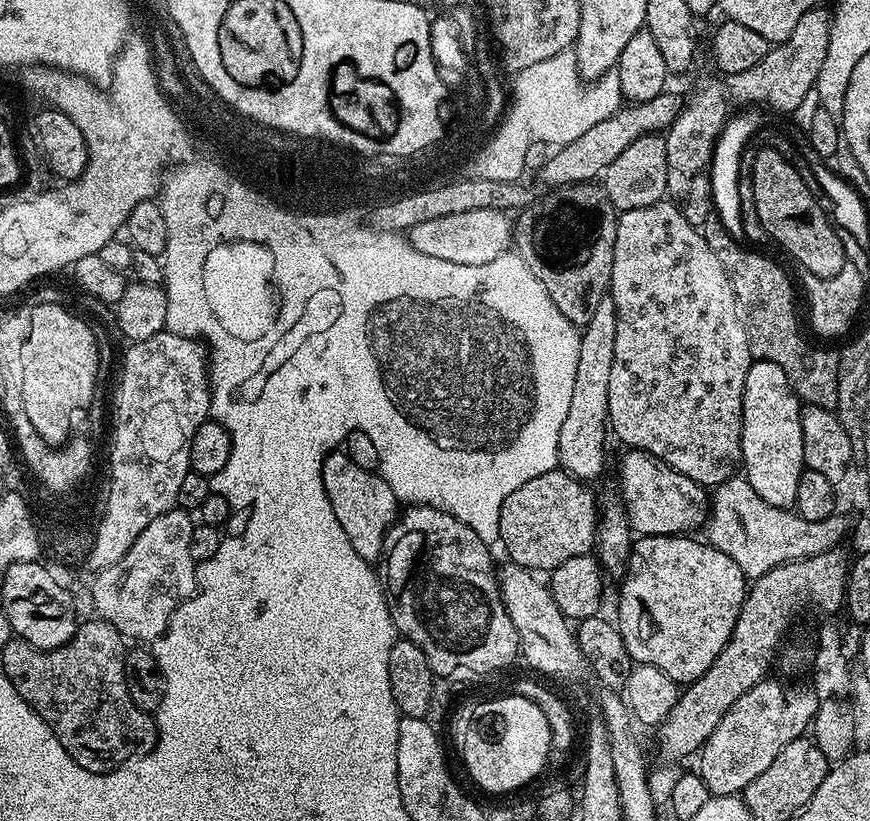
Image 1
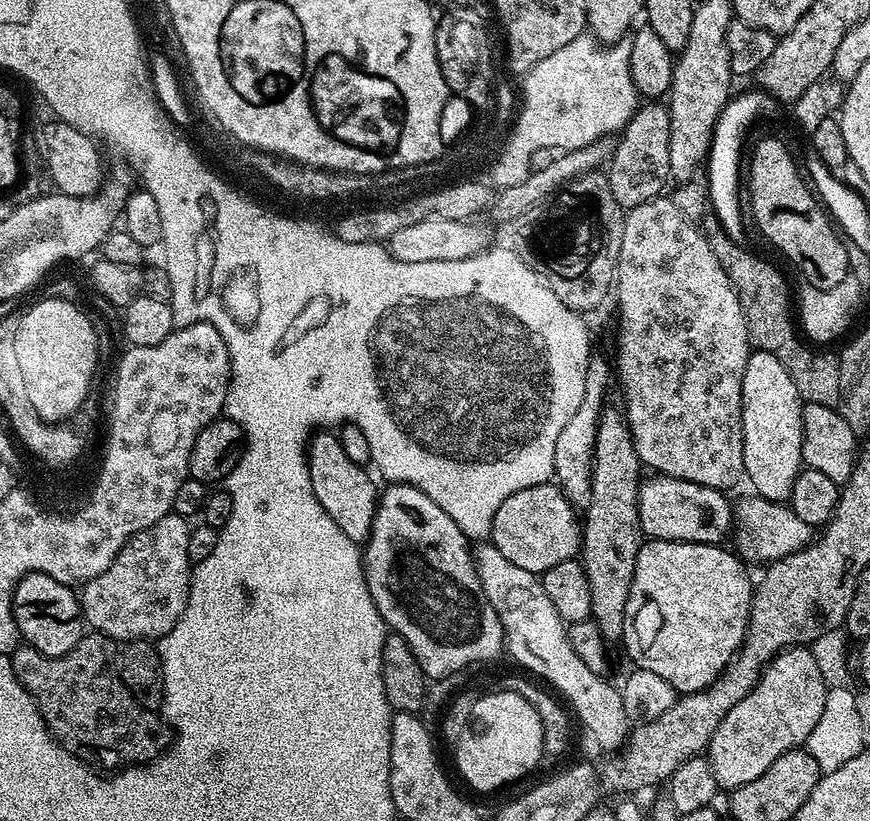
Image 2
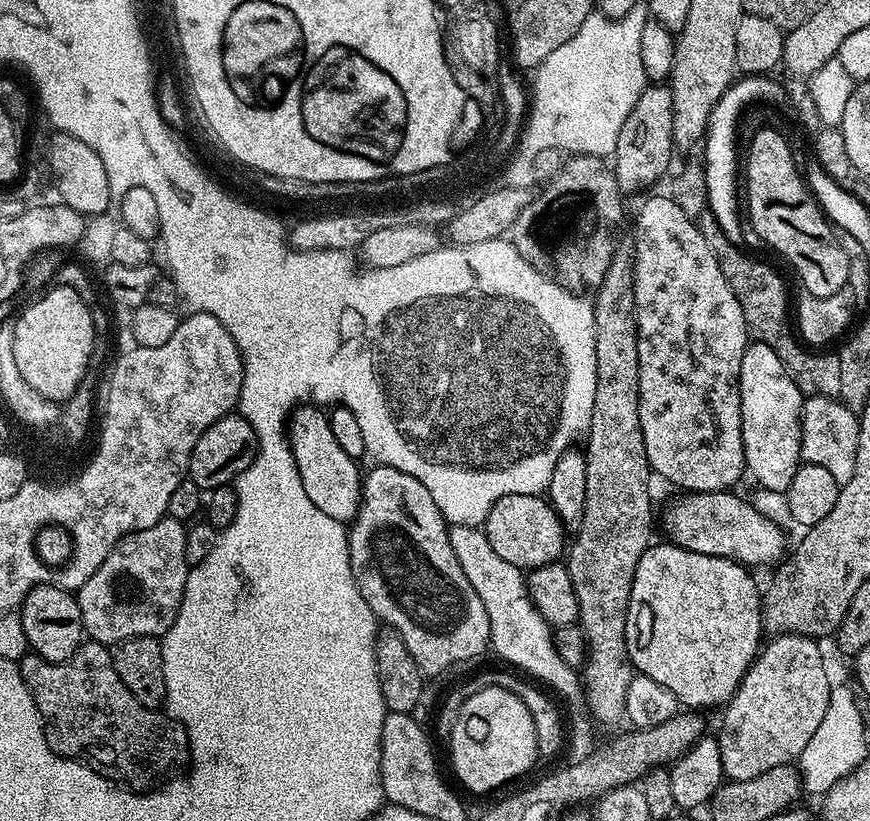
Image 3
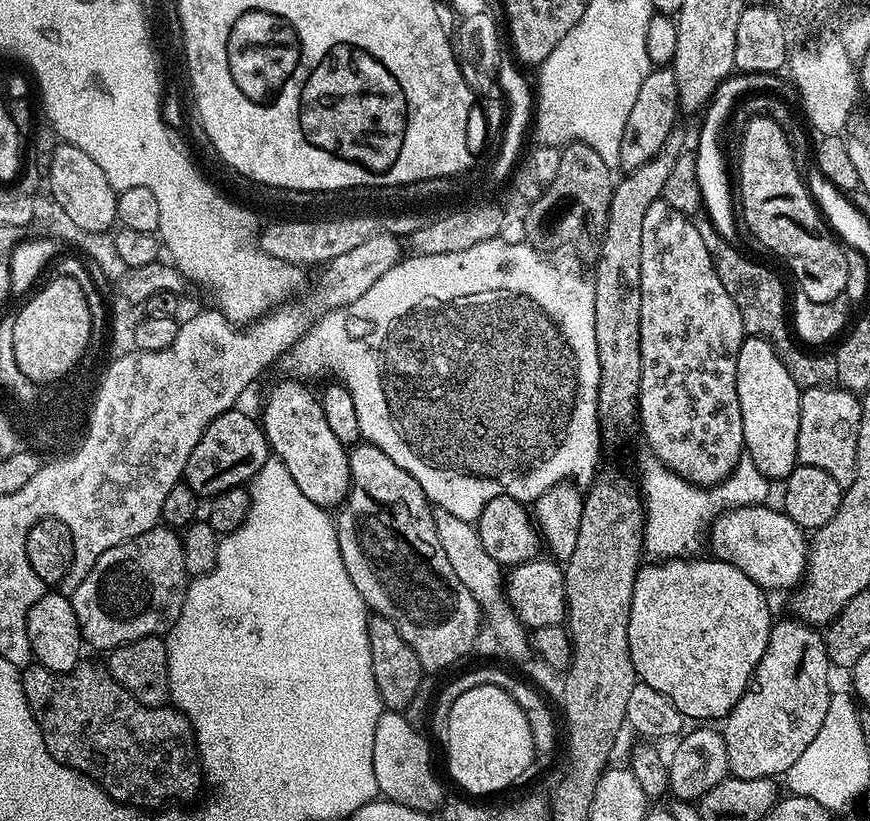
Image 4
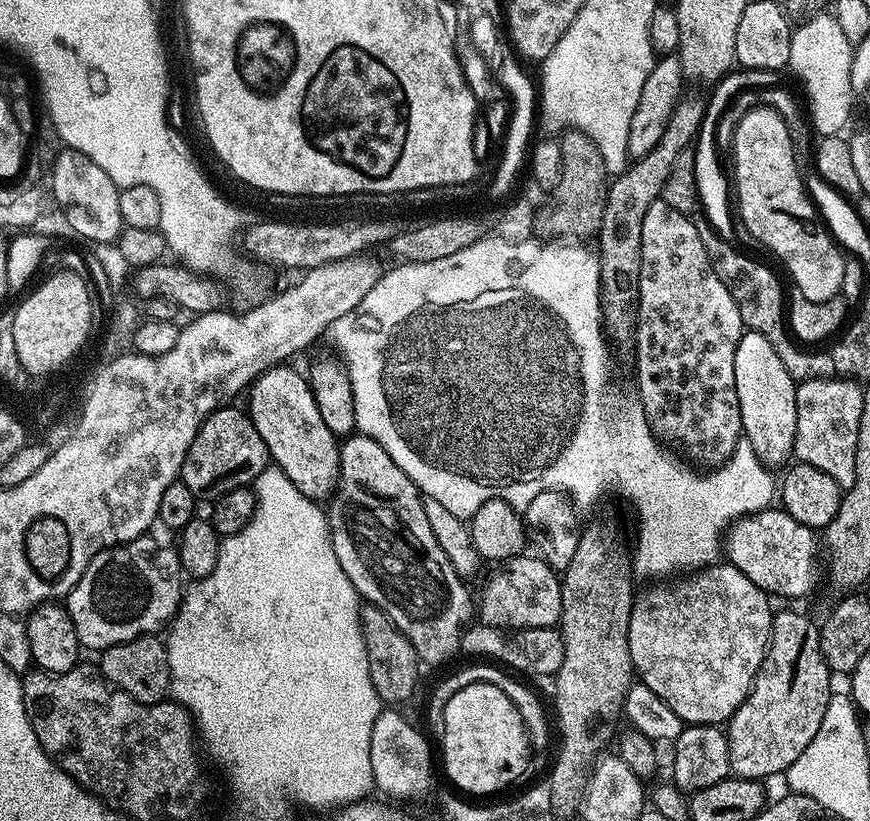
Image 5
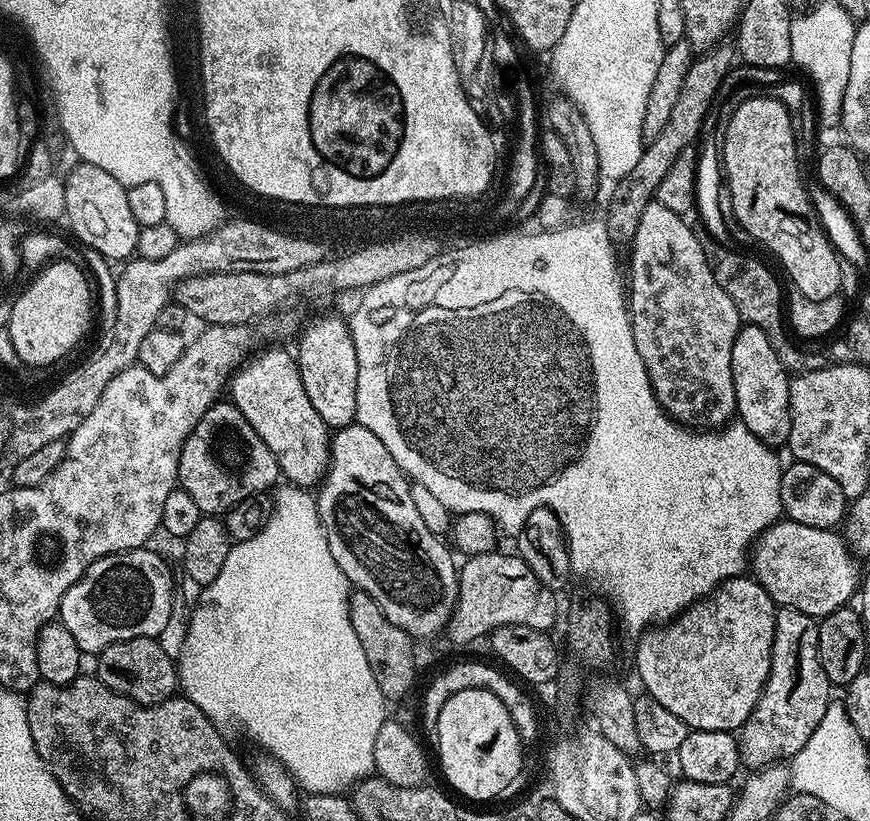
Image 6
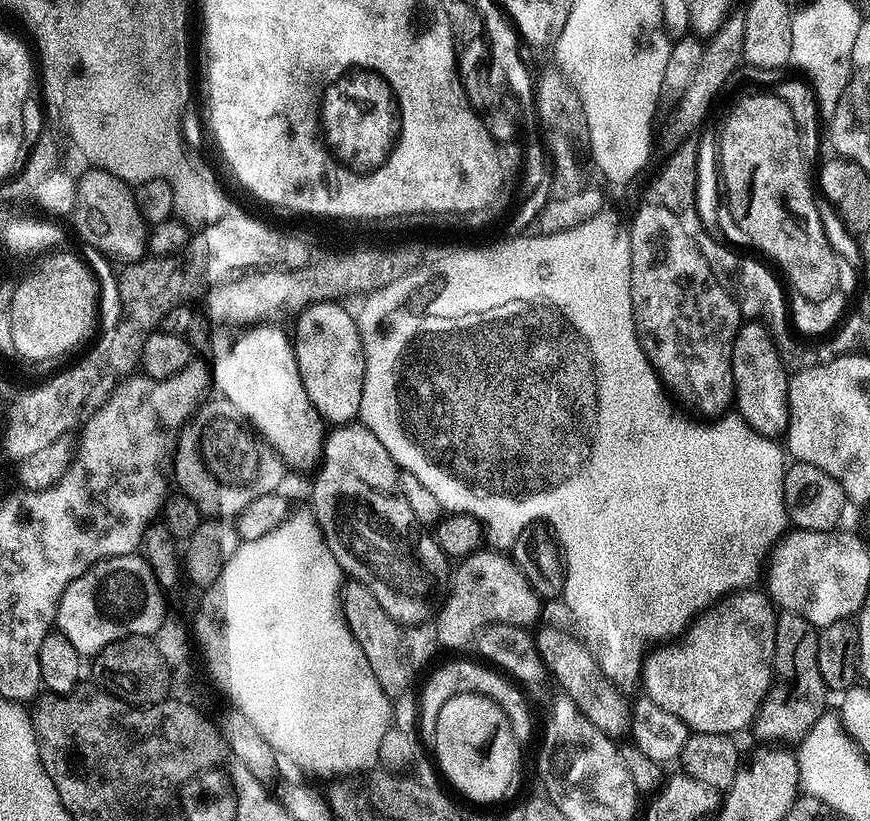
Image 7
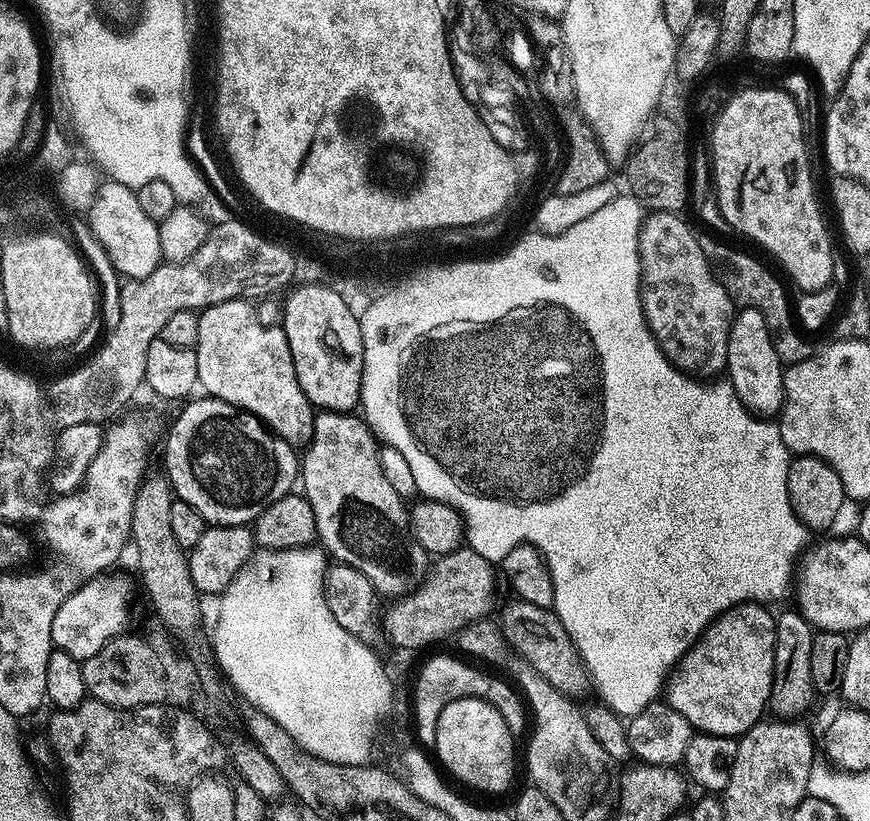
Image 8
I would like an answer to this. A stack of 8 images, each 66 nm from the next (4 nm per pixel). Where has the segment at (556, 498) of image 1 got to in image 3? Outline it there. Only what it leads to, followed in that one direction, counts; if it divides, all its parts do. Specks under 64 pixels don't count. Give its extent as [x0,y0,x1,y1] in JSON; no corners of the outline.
[482,492,566,570]

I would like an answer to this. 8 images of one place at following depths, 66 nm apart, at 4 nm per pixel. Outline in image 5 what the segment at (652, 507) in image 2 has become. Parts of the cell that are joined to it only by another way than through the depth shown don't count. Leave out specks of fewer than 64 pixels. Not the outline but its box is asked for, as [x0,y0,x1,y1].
[726,506,822,597]

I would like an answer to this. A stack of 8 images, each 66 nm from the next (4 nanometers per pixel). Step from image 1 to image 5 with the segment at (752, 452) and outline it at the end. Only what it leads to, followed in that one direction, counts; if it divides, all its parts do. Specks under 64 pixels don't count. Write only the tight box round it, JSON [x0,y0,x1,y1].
[734,331,798,466]

